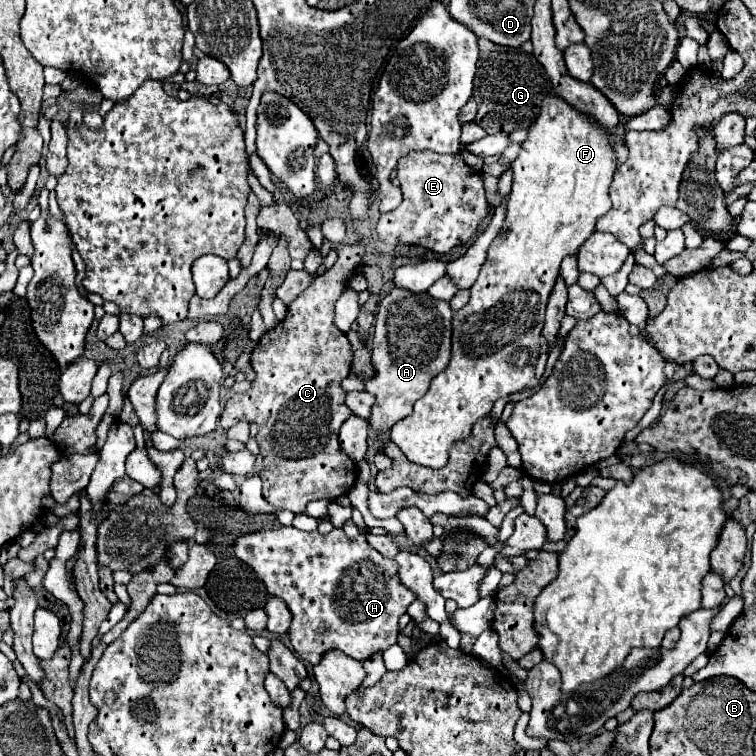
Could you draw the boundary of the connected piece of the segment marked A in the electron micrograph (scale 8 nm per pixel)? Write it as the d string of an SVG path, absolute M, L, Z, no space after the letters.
M393 289L381 301L371 341L375 375L363 379L365 391L377 397L369 415L375 433L385 435L397 421L407 417L413 403L429 389L431 379L447 367L451 357L451 317L449 303L429 293Z

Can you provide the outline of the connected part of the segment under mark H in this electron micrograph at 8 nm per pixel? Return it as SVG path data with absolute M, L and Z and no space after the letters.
M295 527L257 531L235 541L235 555L255 569L259 579L267 585L269 595L281 597L287 603L293 615L289 629L291 645L295 653L311 665L317 665L329 649L339 649L359 661L369 659L375 651L385 651L397 641L399 617L415 601L415 593L405 589L397 577L397 563L375 551L363 535L349 539L343 529L333 529L327 535L317 531L307 533Z

